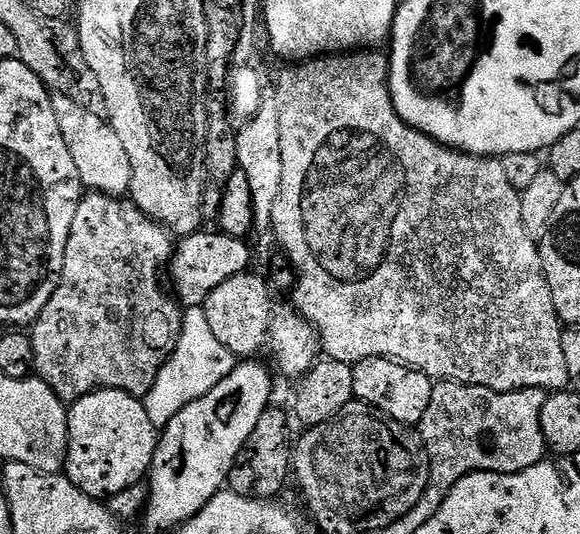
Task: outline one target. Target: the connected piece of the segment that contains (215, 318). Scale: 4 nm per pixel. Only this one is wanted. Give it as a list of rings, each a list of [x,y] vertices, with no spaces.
[[[255,272],[238,274],[221,288],[216,288],[207,301],[203,303],[203,311],[213,327],[217,340],[229,348],[237,356],[255,356],[259,349],[271,338],[271,325],[275,322],[275,362],[292,380],[298,380],[308,374],[321,354],[319,336],[311,323],[303,319],[303,315],[294,309],[279,310],[275,314],[275,302],[271,299],[272,287]]]

